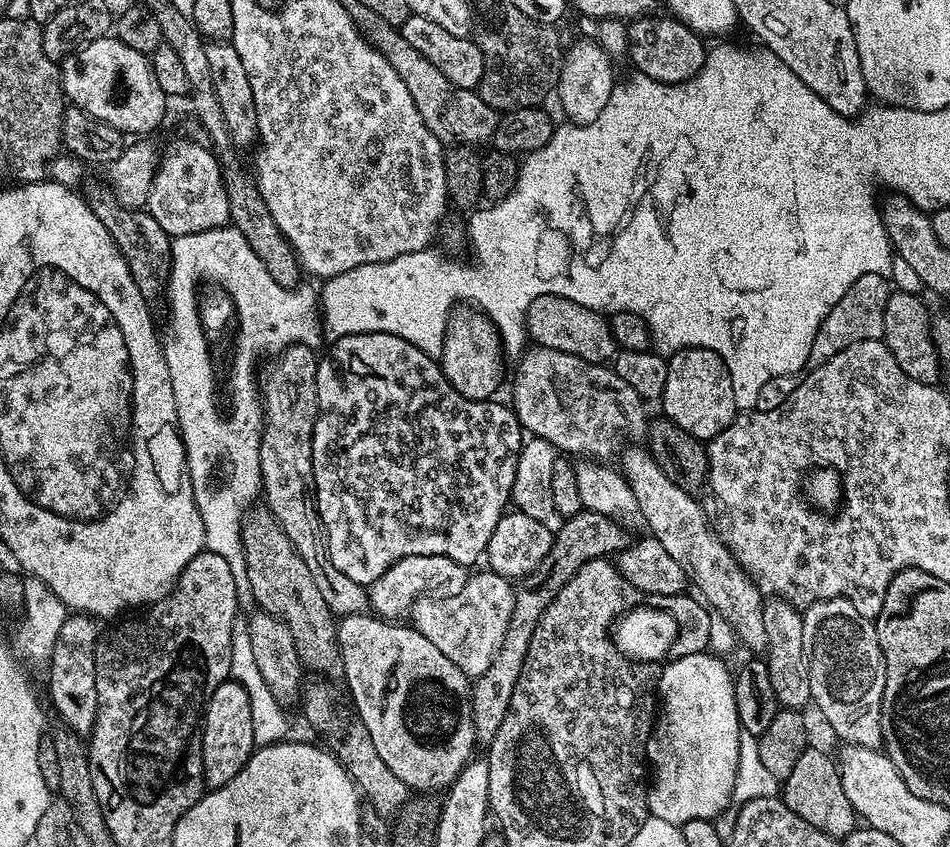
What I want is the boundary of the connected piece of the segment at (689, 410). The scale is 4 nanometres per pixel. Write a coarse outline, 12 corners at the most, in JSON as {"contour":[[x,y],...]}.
{"contour":[[667,357],[663,415],[712,440],[738,415],[724,359]]}

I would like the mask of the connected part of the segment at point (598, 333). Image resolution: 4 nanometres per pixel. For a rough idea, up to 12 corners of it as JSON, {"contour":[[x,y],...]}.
{"contour":[[539,295],[524,324],[537,347],[607,363],[618,350],[603,313]]}

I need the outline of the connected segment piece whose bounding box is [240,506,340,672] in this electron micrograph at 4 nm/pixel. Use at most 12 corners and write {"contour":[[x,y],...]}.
{"contour":[[275,514],[240,537],[253,601],[305,669],[337,671],[337,617]]}

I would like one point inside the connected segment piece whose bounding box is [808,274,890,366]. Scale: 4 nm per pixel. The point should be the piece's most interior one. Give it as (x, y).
(859, 315)

